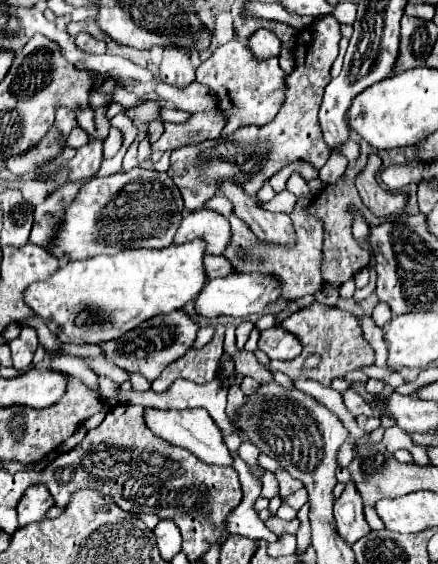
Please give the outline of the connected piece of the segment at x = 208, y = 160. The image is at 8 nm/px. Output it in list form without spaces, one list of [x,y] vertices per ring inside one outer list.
[[[324,16],[314,20],[308,28],[296,34],[296,66],[286,76],[286,100],[272,122],[264,126],[242,126],[230,136],[220,136],[216,140],[206,140],[198,146],[184,146],[172,152],[168,174],[180,188],[188,210],[202,208],[206,200],[214,198],[214,194],[218,192],[214,186],[214,178],[236,178],[236,174],[244,174],[244,182],[240,182],[240,186],[244,186],[250,196],[256,196],[260,186],[264,186],[286,164],[302,160],[312,164],[316,170],[326,164],[330,150],[326,150],[322,142],[318,110],[322,104],[324,88],[332,80],[330,68],[338,56],[338,42],[340,24],[334,22],[334,18]]]

